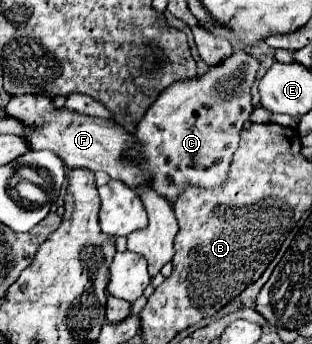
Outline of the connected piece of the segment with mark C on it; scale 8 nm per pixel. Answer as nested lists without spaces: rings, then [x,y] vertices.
[[[238,52],[204,76],[172,84],[158,96],[136,130],[140,164],[150,172],[154,192],[172,202],[188,184],[216,188],[228,178],[242,124],[254,110],[250,88],[258,66],[256,58]]]

